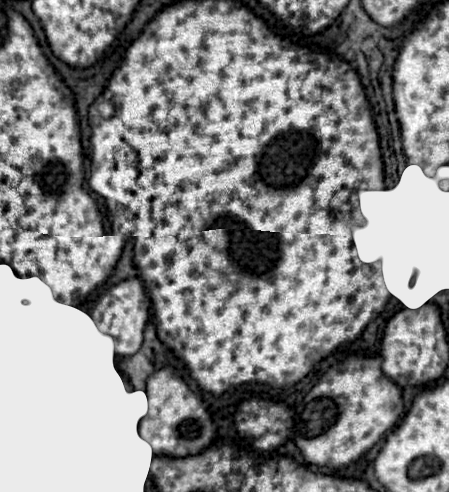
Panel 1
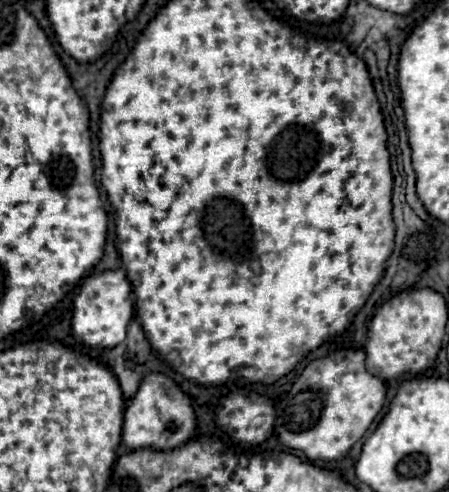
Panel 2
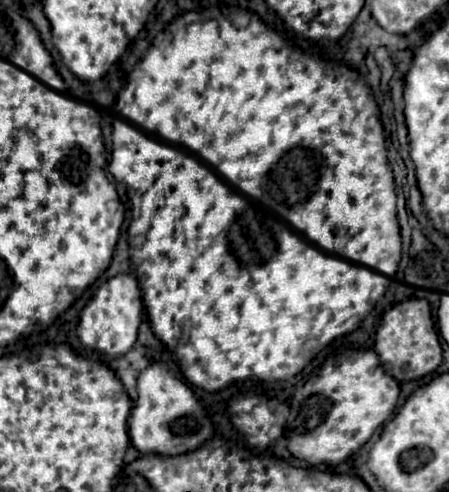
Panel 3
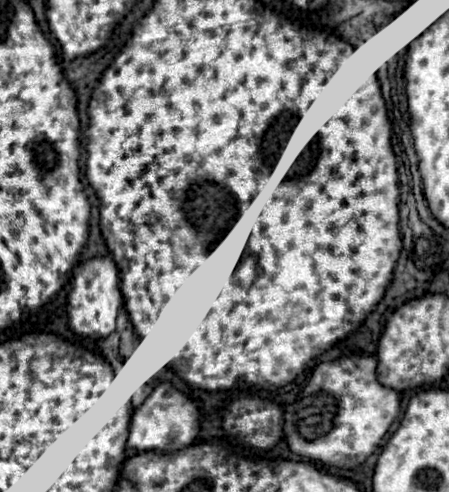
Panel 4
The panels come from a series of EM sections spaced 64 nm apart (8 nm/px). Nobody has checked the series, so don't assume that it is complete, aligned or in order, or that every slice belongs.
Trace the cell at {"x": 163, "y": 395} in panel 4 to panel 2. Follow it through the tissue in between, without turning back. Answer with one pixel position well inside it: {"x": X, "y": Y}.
{"x": 161, "y": 418}

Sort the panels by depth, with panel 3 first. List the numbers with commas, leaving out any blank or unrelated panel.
3, 1, 2, 4

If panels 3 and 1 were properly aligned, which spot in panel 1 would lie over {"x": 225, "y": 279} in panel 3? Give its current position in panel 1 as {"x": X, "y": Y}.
{"x": 232, "y": 289}

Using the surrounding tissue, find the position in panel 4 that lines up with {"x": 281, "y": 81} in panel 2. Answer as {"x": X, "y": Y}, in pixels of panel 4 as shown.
{"x": 271, "y": 72}

